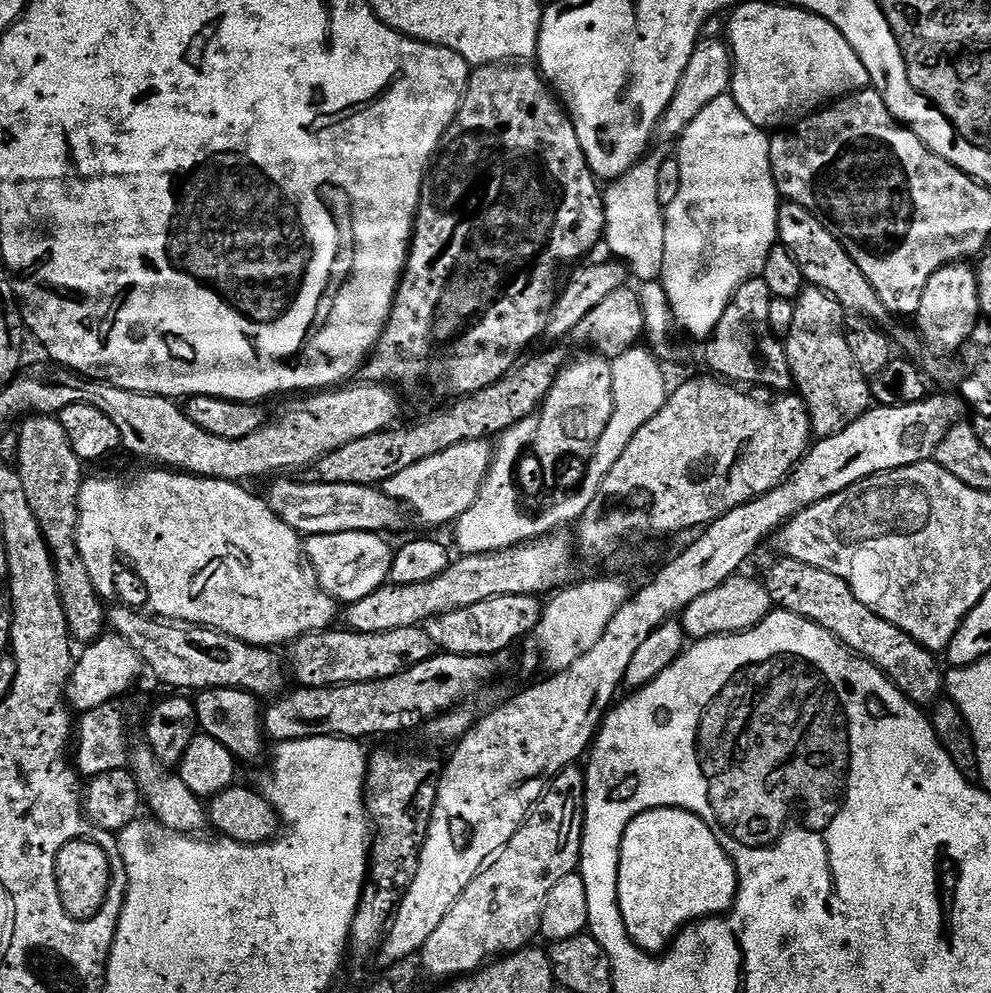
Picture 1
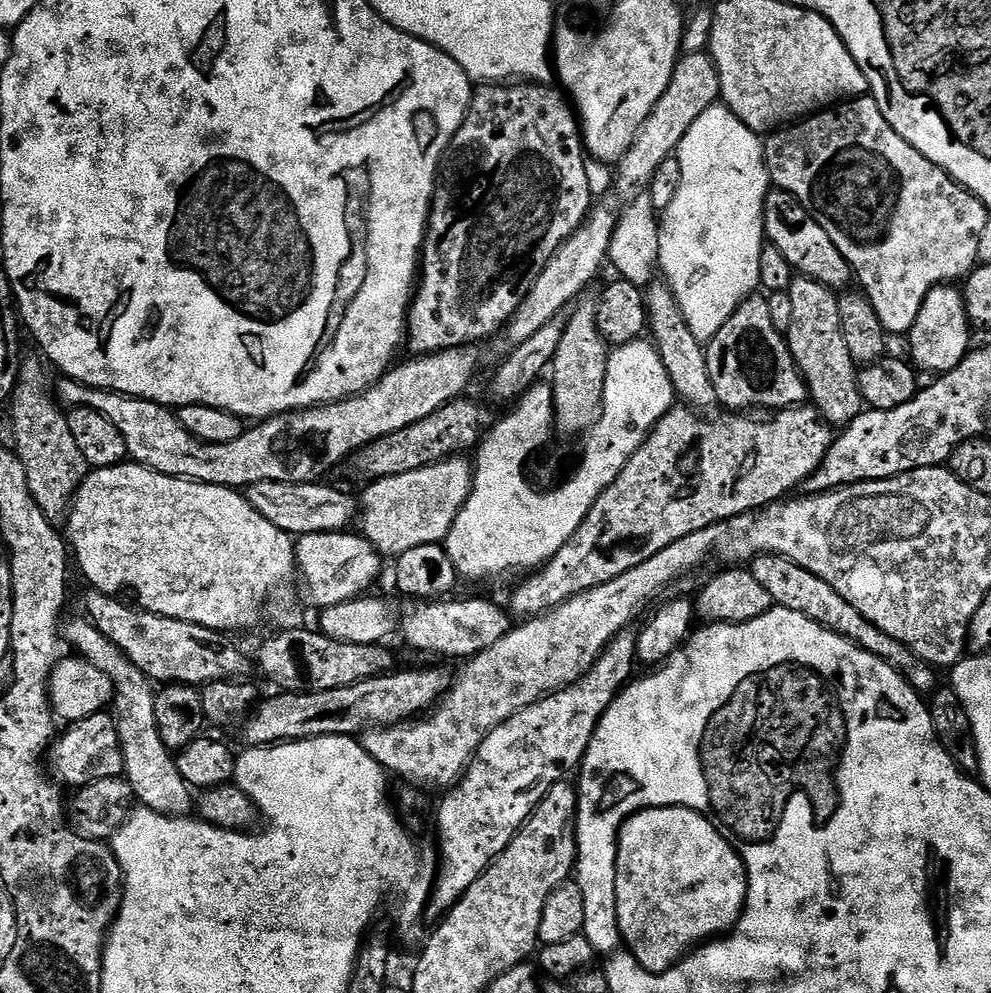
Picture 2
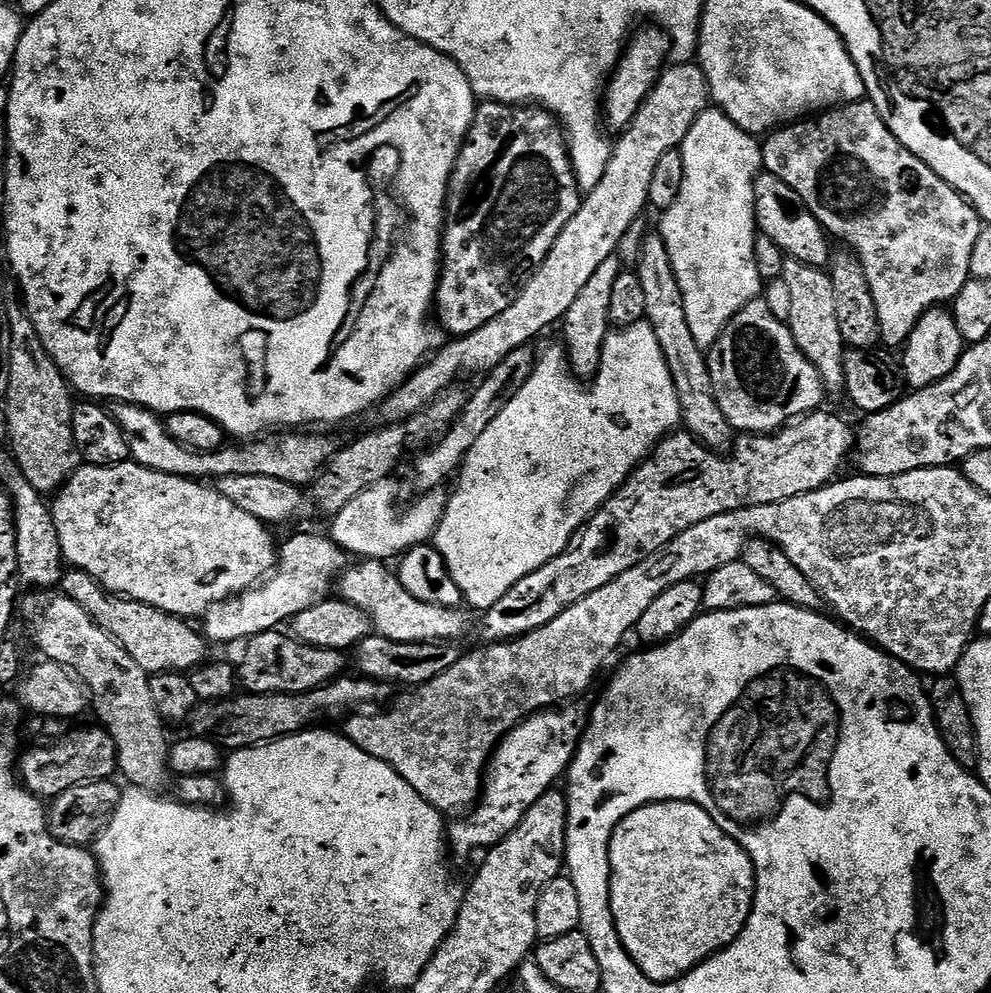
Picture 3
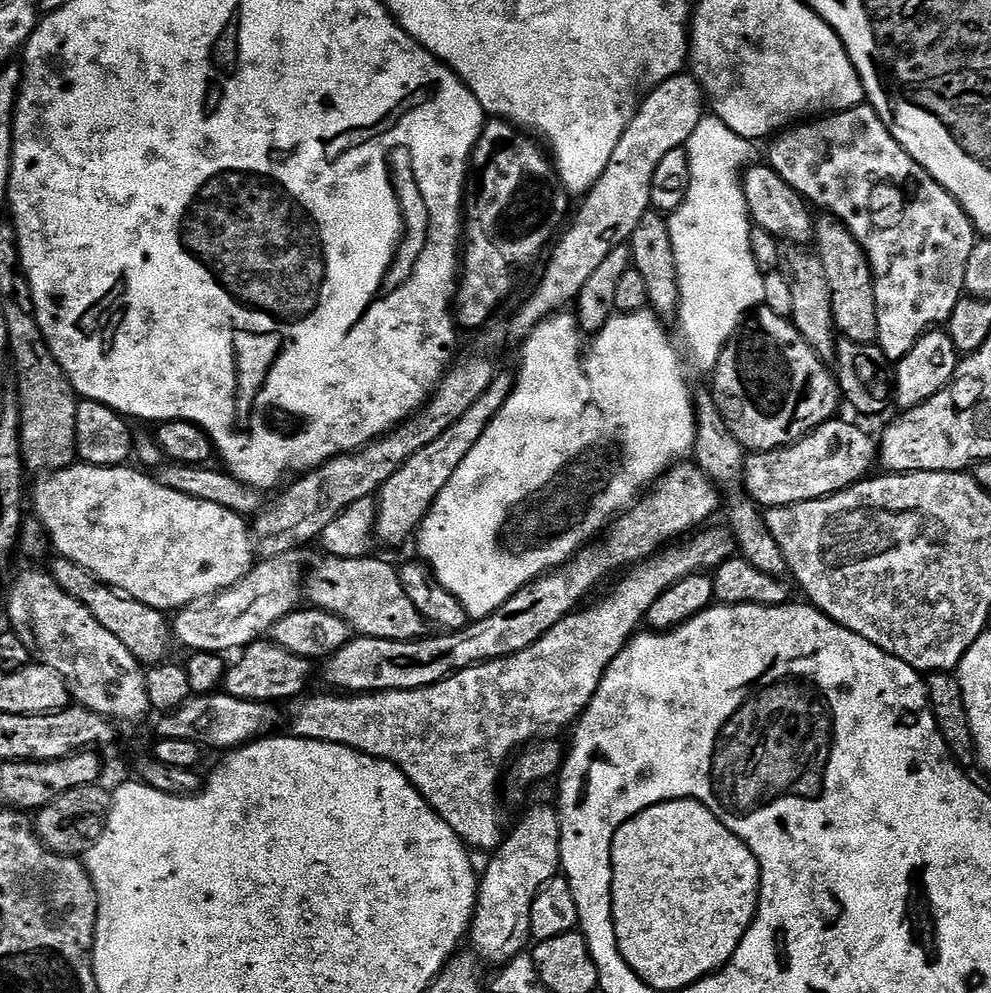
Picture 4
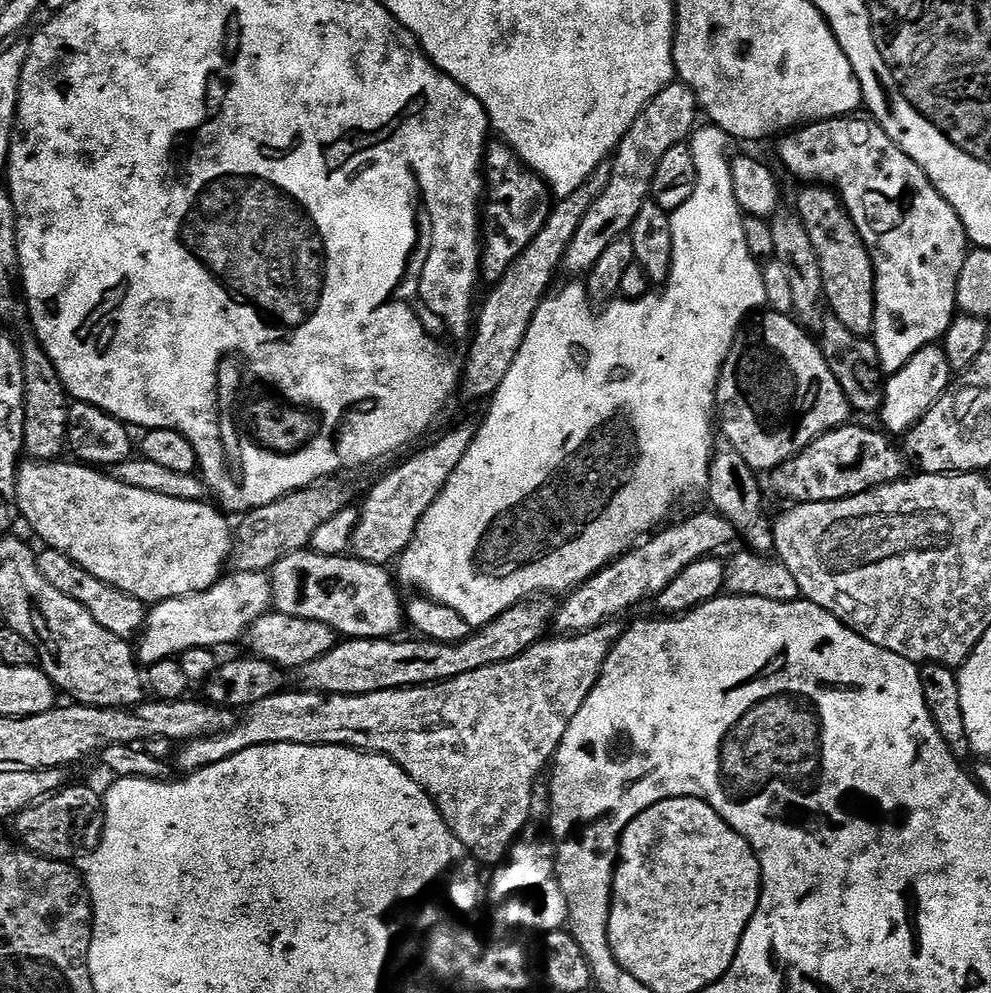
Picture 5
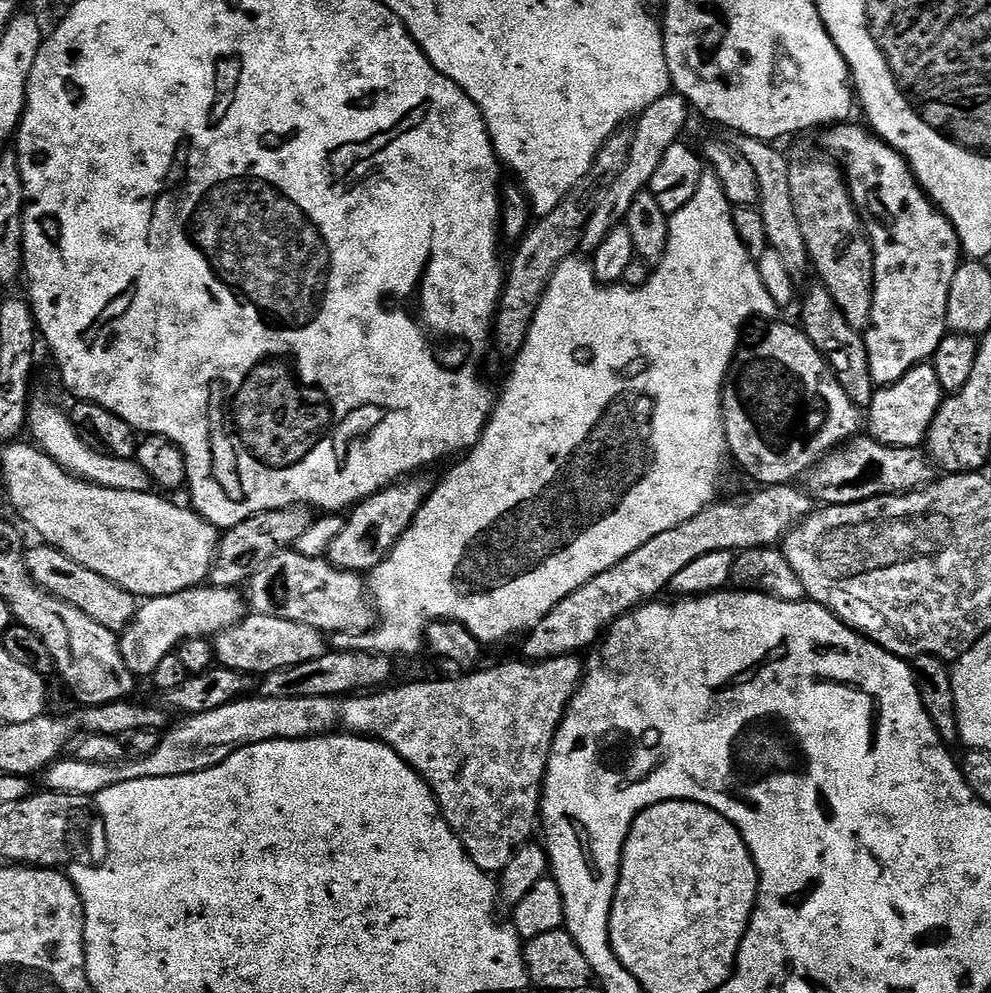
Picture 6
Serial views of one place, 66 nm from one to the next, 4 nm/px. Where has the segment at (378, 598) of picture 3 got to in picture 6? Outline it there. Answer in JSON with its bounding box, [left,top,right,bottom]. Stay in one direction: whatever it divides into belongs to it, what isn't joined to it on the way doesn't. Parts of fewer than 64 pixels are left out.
[246,550,378,634]

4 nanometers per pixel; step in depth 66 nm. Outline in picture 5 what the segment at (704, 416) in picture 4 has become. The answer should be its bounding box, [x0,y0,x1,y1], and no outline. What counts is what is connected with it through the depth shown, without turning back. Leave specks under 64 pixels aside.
[706,438,774,554]

